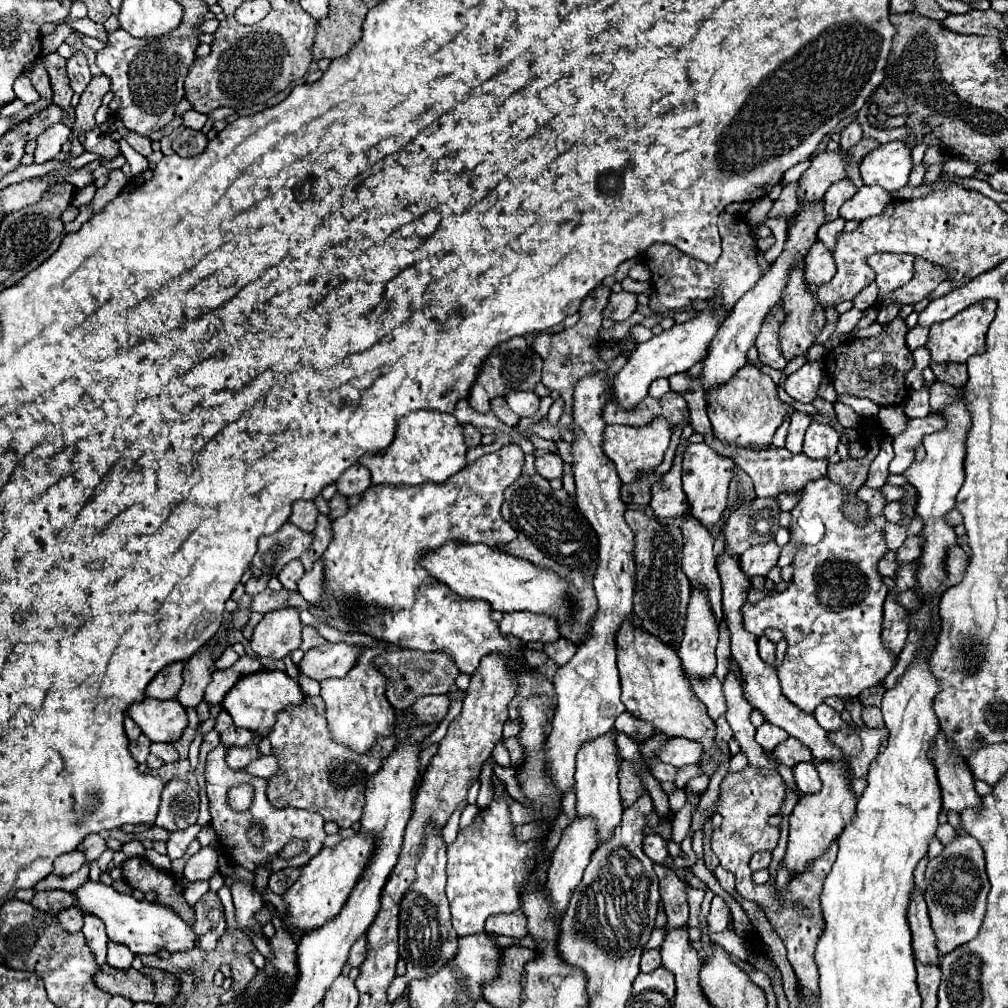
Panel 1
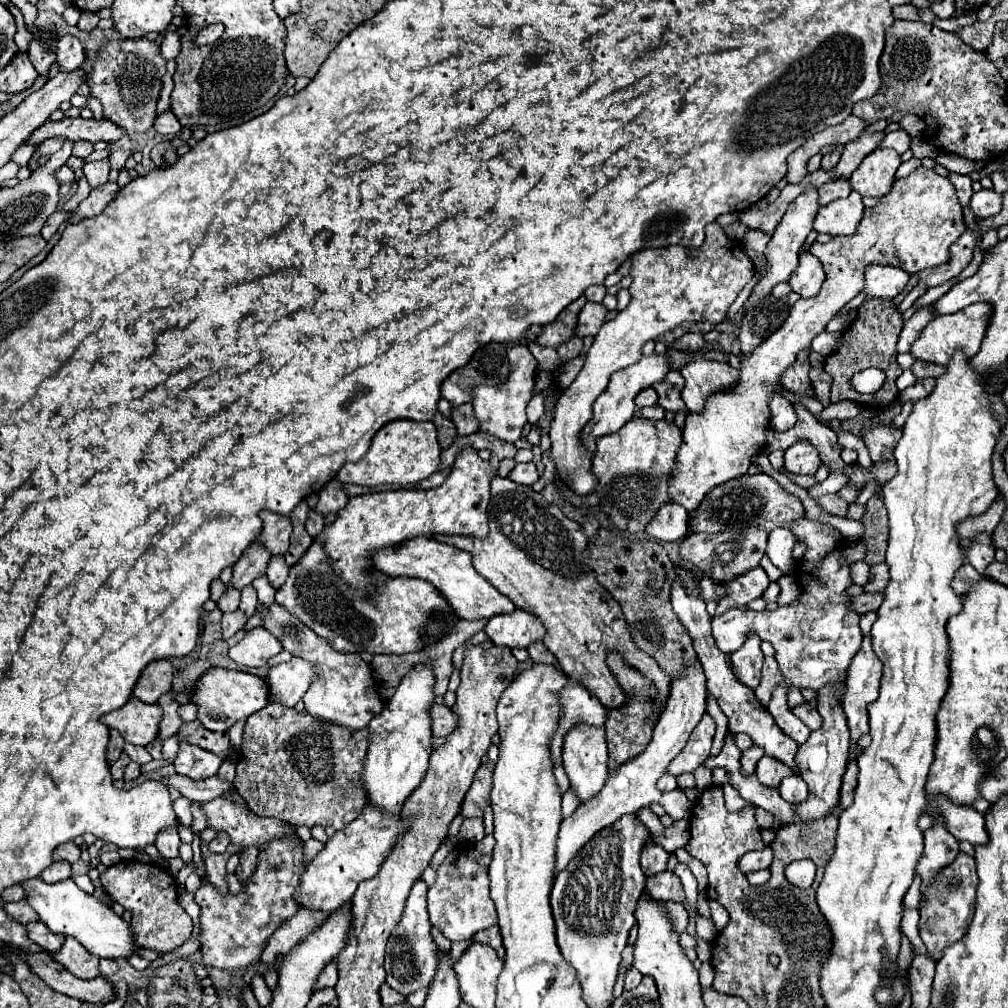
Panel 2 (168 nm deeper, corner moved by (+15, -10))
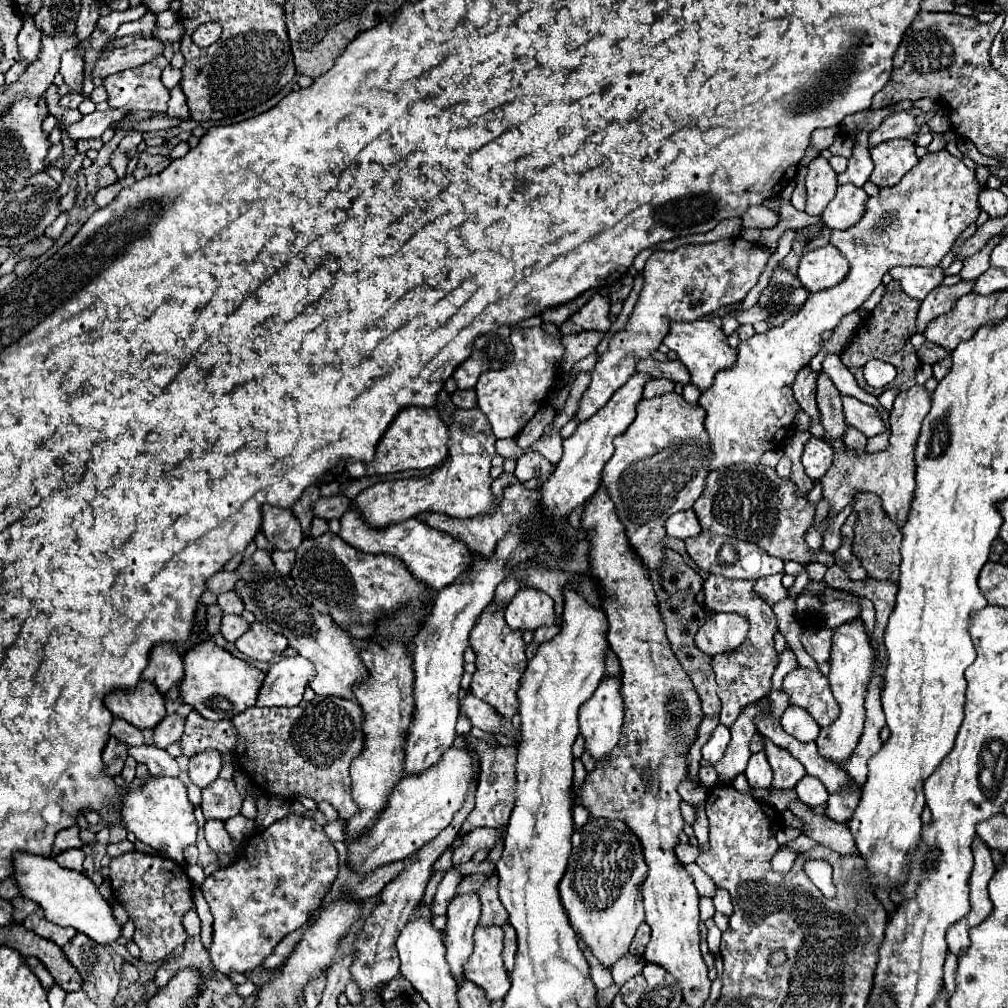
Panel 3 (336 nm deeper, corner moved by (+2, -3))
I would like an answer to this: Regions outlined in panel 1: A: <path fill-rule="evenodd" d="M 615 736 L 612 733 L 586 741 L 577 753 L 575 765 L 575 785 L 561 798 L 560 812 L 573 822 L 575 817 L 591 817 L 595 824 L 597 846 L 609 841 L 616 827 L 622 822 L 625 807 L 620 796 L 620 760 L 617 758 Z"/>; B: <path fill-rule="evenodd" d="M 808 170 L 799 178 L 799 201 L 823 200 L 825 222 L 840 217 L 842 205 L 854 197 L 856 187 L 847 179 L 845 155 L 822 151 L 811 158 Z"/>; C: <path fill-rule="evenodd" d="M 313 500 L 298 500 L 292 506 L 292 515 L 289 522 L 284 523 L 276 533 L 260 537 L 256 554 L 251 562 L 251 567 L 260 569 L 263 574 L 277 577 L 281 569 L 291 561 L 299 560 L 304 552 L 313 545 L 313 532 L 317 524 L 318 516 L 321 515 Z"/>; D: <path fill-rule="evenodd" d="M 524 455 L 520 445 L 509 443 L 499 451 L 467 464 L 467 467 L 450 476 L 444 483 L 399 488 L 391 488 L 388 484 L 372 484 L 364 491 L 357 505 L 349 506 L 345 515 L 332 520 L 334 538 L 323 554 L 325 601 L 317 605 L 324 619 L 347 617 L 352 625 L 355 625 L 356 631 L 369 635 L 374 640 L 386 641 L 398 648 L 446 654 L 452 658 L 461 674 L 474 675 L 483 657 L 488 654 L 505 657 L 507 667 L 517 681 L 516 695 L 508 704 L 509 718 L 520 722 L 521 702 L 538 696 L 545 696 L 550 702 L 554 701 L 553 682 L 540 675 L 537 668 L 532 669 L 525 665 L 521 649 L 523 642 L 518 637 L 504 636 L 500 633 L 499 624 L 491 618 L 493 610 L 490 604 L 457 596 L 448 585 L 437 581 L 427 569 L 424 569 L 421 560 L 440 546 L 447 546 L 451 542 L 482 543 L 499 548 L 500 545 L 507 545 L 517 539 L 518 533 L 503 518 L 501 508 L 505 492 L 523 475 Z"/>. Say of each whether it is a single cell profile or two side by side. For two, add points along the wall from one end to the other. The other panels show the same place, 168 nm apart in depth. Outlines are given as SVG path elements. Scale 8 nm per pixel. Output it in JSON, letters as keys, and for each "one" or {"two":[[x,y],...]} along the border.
{"A":{"two":[[574,787],[576,798],[575,812],[577,816]]},"B":{"two":[[846,178],[844,177],[834,182],[823,194],[823,199]]},"C":{"two":[[288,522],[300,528],[312,533]]},"D":{"two":[[437,581],[421,587],[409,609],[388,611],[354,600],[346,608],[346,616]]}}

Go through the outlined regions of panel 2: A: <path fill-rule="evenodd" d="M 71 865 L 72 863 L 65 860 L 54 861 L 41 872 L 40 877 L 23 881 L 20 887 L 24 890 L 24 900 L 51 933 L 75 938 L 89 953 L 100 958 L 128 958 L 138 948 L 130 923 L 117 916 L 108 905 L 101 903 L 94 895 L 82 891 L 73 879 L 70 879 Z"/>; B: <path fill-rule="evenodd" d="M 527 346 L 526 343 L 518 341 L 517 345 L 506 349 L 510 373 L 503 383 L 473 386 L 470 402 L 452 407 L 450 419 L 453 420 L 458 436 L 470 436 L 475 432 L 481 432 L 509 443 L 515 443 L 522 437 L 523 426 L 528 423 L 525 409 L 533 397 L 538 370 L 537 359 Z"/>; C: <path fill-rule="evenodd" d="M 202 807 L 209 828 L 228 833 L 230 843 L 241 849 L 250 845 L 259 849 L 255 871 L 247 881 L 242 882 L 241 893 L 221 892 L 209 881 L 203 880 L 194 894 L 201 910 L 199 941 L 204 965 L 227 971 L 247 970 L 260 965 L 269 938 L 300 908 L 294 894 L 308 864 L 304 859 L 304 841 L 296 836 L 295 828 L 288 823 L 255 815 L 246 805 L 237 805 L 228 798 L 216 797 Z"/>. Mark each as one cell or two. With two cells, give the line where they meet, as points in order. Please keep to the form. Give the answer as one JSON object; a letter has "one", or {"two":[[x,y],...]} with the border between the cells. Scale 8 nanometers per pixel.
{"A":{"two":[[40,878],[50,883],[59,882],[64,878],[69,879]]},"B":{"two":[[470,402],[474,417],[478,431]]},"C":{"two":[[296,837],[288,837],[286,835],[284,837],[272,838],[258,848]]}}

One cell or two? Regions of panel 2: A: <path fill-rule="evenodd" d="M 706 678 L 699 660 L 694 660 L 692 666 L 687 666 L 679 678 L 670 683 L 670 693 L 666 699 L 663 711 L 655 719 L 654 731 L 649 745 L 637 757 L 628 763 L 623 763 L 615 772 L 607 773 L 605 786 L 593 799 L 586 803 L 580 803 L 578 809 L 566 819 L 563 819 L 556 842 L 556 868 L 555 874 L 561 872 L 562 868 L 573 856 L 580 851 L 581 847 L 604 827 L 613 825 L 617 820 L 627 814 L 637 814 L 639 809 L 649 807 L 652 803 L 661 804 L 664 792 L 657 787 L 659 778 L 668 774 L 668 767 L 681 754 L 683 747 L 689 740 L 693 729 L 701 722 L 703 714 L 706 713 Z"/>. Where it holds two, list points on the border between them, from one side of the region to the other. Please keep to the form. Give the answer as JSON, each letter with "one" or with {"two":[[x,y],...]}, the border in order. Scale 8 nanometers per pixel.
{"A":"one"}

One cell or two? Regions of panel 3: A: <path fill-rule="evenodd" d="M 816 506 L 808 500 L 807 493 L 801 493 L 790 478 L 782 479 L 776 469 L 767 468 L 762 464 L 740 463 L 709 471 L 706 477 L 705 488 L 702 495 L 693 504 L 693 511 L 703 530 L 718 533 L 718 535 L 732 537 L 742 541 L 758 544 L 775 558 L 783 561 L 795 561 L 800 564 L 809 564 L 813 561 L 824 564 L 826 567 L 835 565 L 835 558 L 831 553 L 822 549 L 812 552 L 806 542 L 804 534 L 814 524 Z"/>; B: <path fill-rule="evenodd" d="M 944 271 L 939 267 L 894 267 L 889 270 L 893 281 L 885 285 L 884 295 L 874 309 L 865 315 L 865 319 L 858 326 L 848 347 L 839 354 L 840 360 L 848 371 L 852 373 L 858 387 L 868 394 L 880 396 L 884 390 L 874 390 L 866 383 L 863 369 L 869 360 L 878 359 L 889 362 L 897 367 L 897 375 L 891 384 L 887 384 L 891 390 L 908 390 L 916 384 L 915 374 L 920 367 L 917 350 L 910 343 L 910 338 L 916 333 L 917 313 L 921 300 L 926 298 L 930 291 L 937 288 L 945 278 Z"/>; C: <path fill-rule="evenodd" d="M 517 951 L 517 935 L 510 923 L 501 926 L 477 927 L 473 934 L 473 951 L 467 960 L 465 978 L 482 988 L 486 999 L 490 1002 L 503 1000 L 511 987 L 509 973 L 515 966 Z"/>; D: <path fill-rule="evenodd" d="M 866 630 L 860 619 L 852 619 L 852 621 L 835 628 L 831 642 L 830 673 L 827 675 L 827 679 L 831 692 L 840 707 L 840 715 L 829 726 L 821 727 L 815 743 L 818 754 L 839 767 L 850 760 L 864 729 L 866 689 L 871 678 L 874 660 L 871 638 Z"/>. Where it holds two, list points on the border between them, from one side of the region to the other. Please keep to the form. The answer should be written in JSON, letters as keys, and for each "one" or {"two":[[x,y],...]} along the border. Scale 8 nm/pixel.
{"A":"one","B":{"two":[[893,281],[896,281],[911,297],[915,297],[920,301]]},"C":{"two":[[501,927],[503,932],[501,956],[508,973]]},"D":"one"}

